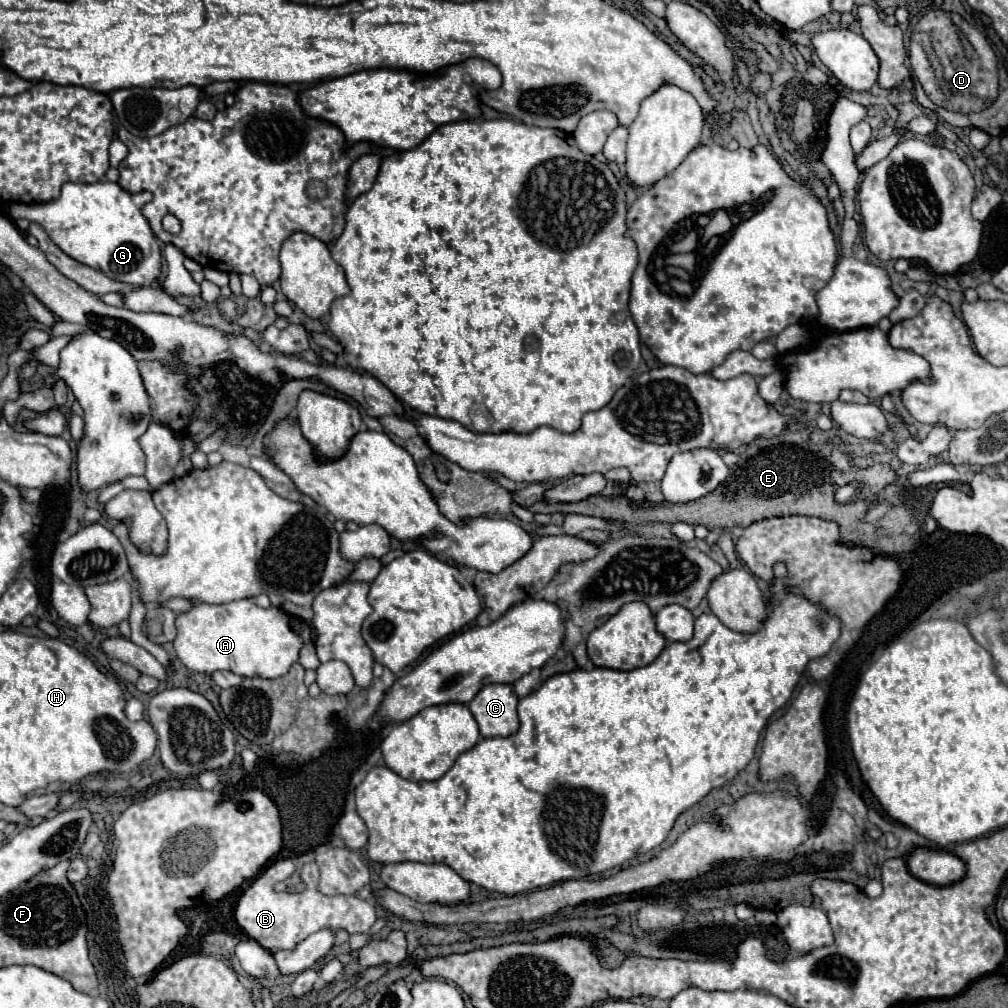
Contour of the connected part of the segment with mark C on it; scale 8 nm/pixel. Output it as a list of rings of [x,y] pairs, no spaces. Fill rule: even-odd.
[[[492,683],[478,691],[468,703],[474,719],[478,721],[482,737],[508,737],[518,731],[516,715],[518,697],[512,685]]]

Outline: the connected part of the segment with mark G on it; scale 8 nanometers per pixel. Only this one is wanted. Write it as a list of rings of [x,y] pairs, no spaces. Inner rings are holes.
[[[98,181],[98,183],[64,183],[62,193],[58,199],[48,201],[48,203],[34,203],[34,205],[12,205],[10,207],[10,215],[16,217],[24,217],[28,221],[36,221],[40,223],[46,233],[50,235],[50,239],[72,259],[100,269],[102,273],[106,273],[110,279],[122,281],[122,283],[130,283],[130,285],[152,285],[154,281],[158,281],[160,273],[162,273],[162,251],[158,245],[156,235],[152,233],[146,217],[142,215],[142,205],[148,203],[152,199],[152,193],[142,191],[142,193],[128,193],[124,191],[118,183],[112,181]]]

